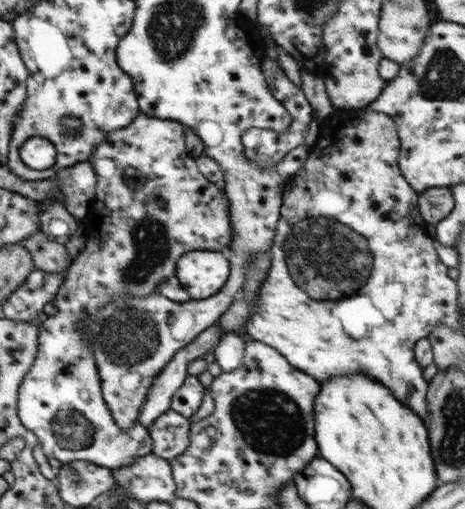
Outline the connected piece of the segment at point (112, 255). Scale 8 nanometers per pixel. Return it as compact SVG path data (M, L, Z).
M141 114L134 121L133 126L126 127L125 130L116 131L104 143L101 143L96 153L94 153L93 158L90 160L90 163L96 168L99 177L98 193L95 205L93 206L99 212L99 218L94 220L91 216L82 217L81 228L86 233L86 237L88 237L87 249L79 255L69 269L68 281L62 286L55 301L59 306L59 312L55 316L50 315L46 318L45 325L41 329L41 345L37 355L37 361L33 370L30 371L29 377L25 379L25 383L21 387L20 408L22 421L26 424L26 427L29 427L41 439L41 445L44 447L47 457L55 457L66 464L77 461L89 461L102 467L116 470L120 467L132 465L138 458L154 452L155 441L149 427L146 427L141 421L138 421L136 426L125 430L114 417L113 411L110 409L109 403L105 398L97 355L94 355L91 347L89 347L89 343L87 343L87 331L85 329L87 328L87 321L92 316L96 317L97 313L107 306L107 303L112 303L120 298L126 298L127 295L139 295L142 297L158 293L162 283L166 283L170 278L176 277L180 261L184 255L200 250L224 252L232 245L234 237L232 201L224 187L214 183L209 176L204 175L198 169L196 159L192 159L192 163L186 163L184 165L184 159L180 159L180 157L186 157L186 153L188 153L189 145L186 145L187 137L186 125L181 122Z

